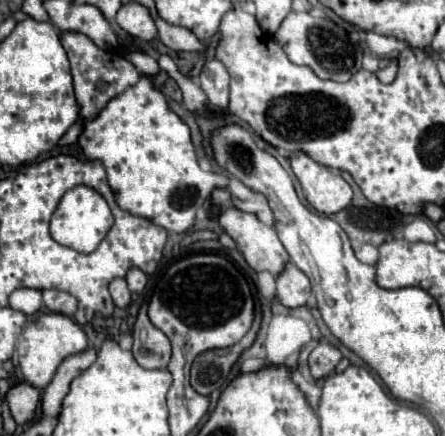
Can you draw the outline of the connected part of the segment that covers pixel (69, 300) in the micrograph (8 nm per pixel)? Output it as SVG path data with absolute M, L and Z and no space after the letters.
M43 290L43 302L51 312L59 312L65 316L73 316L77 310L75 296L61 290Z

